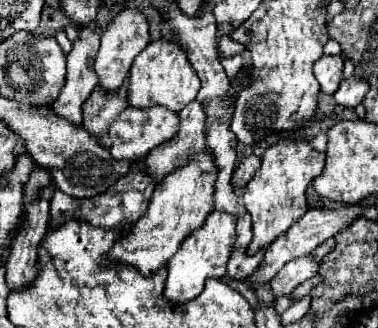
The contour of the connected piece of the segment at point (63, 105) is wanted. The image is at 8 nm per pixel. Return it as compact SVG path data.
M81 29L79 39L73 43L67 55L67 81L59 99L51 105L55 115L67 119L71 125L81 125L81 105L91 95L97 85L97 75L93 71L93 59L99 49L99 35Z

